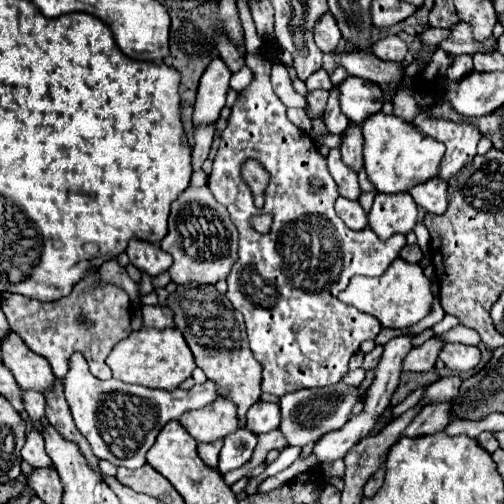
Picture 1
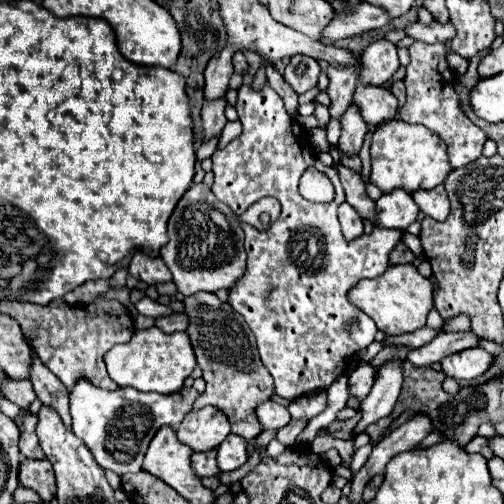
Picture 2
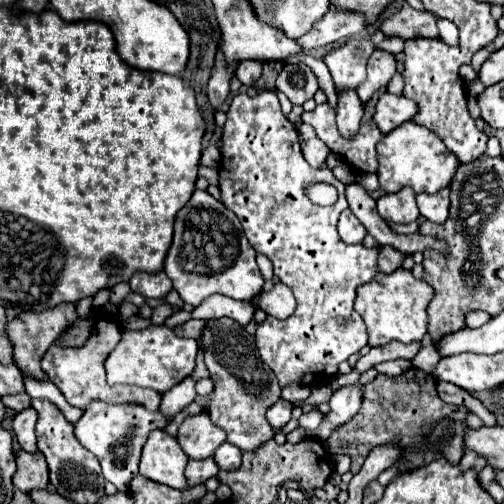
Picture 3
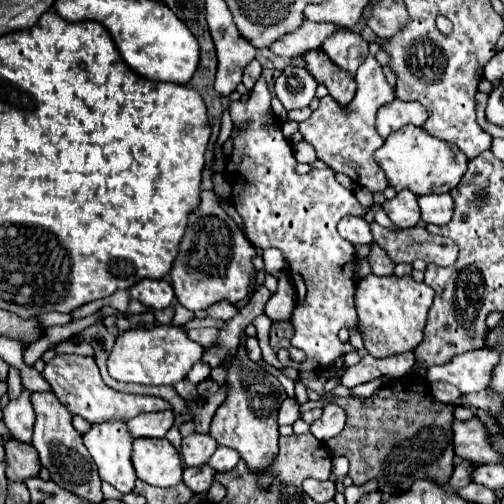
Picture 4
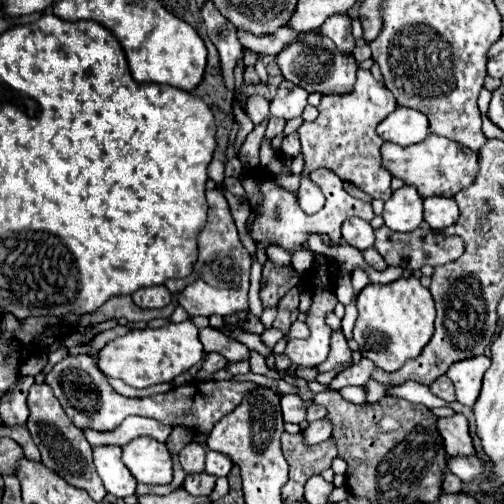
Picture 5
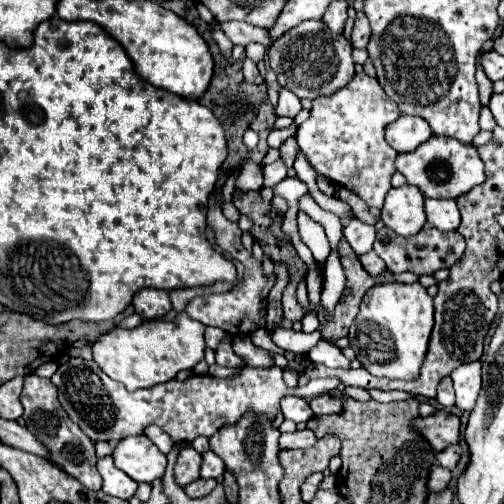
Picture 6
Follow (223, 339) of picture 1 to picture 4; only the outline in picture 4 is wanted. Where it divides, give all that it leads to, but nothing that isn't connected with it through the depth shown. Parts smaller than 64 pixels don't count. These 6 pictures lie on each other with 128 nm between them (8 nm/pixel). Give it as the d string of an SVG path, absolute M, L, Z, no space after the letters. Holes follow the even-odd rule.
M238 350L236 356L230 358L226 386L228 386L228 396L212 418L210 436L216 440L218 446L234 448L240 454L240 458L246 462L248 470L256 474L258 488L264 490L272 484L272 480L276 480L276 472L270 468L278 452L278 438L280 438L276 416L280 404L286 398L286 392L274 376L266 374L256 362L248 360L246 350Z

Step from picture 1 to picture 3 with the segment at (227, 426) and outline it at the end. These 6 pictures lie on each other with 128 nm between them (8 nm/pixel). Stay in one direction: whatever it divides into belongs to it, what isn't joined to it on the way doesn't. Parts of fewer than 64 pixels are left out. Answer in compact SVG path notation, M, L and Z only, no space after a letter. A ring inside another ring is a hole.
M208 414L190 416L178 430L178 444L192 460L202 460L214 454L214 450L226 440L224 430L212 424Z

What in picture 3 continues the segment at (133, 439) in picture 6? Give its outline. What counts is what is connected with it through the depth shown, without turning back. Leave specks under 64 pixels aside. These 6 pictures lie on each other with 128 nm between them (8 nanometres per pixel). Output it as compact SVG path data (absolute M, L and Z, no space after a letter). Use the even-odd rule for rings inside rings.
M152 430L142 448L140 474L158 484L166 484L176 490L186 490L186 464L188 456L178 446L178 440L164 430Z

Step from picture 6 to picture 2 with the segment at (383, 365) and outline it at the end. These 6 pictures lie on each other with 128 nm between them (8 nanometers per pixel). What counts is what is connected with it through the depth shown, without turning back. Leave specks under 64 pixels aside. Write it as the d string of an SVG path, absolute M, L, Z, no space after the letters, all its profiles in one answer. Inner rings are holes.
M414 264L388 266L388 270L372 280L360 280L350 290L350 302L364 310L386 336L414 332L426 326L428 312L432 310L432 282L418 274Z

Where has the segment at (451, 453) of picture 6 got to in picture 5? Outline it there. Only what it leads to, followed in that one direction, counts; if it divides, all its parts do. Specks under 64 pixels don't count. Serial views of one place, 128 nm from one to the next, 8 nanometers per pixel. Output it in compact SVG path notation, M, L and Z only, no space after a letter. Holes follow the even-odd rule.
M454 456L448 460L448 470L462 482L472 482L484 476L484 466L478 456Z

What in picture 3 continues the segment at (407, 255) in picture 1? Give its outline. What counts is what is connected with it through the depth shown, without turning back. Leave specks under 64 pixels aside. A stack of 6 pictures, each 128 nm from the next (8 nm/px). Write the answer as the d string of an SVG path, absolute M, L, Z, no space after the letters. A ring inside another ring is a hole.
M380 246L380 254L378 254L378 272L384 272L384 274L390 274L394 270L400 268L404 260L404 254L394 250L392 246Z

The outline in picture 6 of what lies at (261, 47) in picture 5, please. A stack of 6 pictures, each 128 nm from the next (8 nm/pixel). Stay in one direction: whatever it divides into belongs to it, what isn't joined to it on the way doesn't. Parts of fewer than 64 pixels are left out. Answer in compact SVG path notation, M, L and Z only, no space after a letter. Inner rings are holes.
M220 22L220 30L234 42L234 44L250 44L250 42L260 42L262 46L268 46L268 30L256 28L248 22Z

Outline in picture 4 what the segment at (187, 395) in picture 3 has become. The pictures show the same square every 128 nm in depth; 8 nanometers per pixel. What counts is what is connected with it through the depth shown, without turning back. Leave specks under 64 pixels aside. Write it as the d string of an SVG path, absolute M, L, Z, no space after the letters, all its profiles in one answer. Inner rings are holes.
M196 362L194 366L192 366L192 370L188 372L188 376L186 376L190 382L194 382L194 384L200 384L200 382L204 382L206 378L210 378L210 366L206 364L206 362ZM172 410L140 414L136 418L130 418L126 424L134 438L164 438L164 434L174 424L174 414L172 414Z

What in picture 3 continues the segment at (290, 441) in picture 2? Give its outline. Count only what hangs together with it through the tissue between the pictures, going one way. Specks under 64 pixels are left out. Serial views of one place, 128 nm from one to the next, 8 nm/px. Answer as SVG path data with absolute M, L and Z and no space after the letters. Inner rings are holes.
M314 408L314 410L304 412L304 414L300 416L300 426L302 426L302 428L308 428L308 430L316 430L316 428L320 426L322 418L324 418L324 414Z

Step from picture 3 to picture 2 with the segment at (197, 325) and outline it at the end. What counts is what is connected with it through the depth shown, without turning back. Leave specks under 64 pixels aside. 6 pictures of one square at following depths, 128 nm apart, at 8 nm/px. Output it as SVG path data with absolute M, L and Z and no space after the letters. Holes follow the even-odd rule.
M172 314L172 316L164 316L164 318L156 318L156 326L160 330L164 330L166 334L186 332L186 328L188 328L188 316L186 314Z

